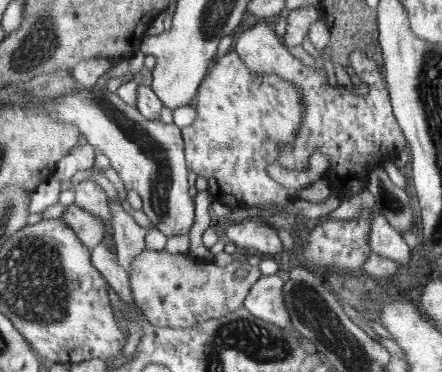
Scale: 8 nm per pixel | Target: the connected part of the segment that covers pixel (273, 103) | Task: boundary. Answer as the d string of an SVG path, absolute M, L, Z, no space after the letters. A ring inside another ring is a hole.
M233 50L214 61L210 73L199 87L194 106L197 110L197 119L191 123L191 126L182 129L183 138L186 140L187 166L191 172L209 180L209 192L214 200L221 201L232 209L251 209L269 203L277 205L279 214L258 218L275 228L288 230L294 238L300 231L305 231L308 222L297 214L289 212L289 205L298 200L296 190L275 182L267 174L267 166L273 160L279 163L279 151L281 151L279 145L293 143L295 137L299 137L299 129L303 128L303 113L305 113L303 88L274 73L254 74L243 62L240 54Z

